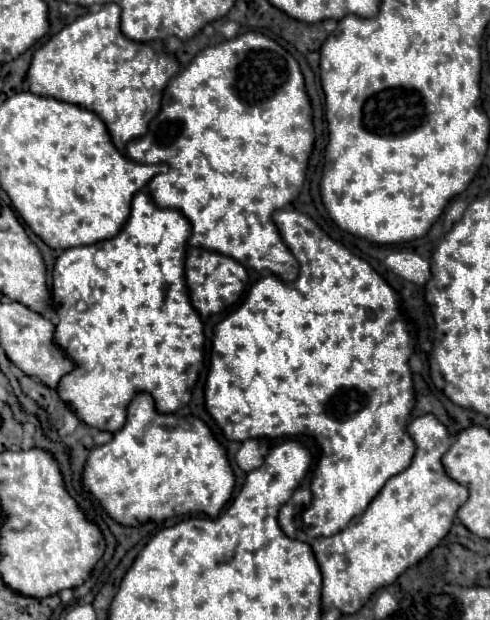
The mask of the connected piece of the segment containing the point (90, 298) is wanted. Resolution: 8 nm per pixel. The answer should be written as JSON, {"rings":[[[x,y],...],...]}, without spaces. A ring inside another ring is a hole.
{"rings":[[[140,191],[134,201],[132,201],[132,213],[126,221],[126,225],[122,227],[122,231],[106,241],[94,243],[94,245],[84,245],[84,247],[72,247],[66,249],[54,265],[52,271],[52,297],[54,297],[54,305],[56,305],[56,313],[58,313],[58,325],[56,325],[56,333],[54,333],[54,341],[56,345],[60,345],[76,363],[76,369],[72,373],[68,373],[66,377],[62,377],[60,385],[58,385],[58,395],[62,401],[66,401],[74,413],[78,415],[80,421],[84,421],[88,427],[96,427],[96,429],[104,429],[104,431],[112,431],[116,433],[124,423],[126,423],[126,407],[132,401],[132,397],[140,391],[148,391],[160,413],[174,413],[178,409],[182,409],[184,405],[188,405],[190,397],[192,397],[192,387],[198,381],[198,375],[204,367],[204,325],[202,319],[198,315],[198,311],[192,307],[190,303],[190,295],[188,295],[188,287],[186,287],[186,275],[184,275],[184,259],[186,259],[186,249],[188,249],[188,237],[190,237],[190,221],[178,211],[178,209],[160,209],[152,197],[144,191]],[[78,303],[84,303],[86,307],[80,309]]]}

